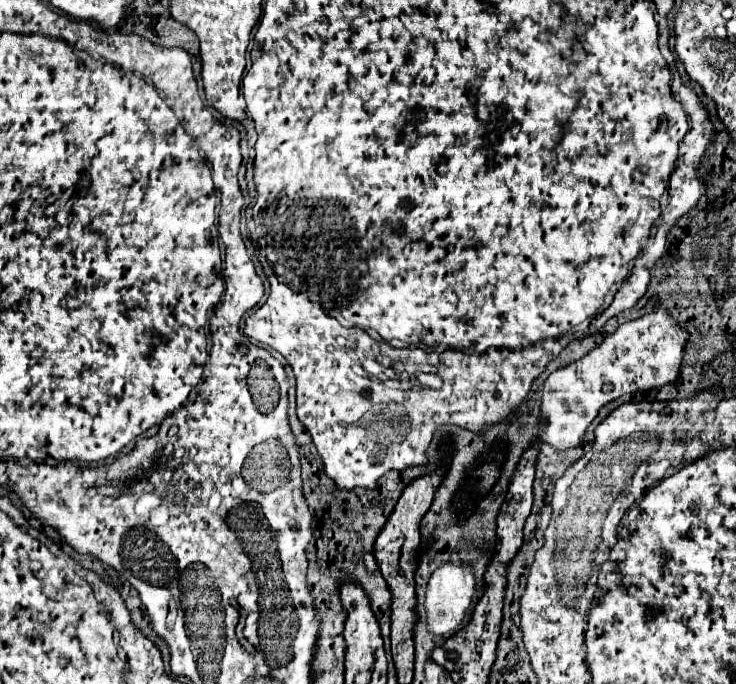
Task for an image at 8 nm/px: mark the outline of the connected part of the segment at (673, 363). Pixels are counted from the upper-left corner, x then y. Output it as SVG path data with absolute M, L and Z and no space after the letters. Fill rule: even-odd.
M662 309L652 315L620 325L586 357L568 367L556 369L546 379L542 395L542 413L538 423L540 441L562 451L578 447L588 425L594 421L596 413L606 403L622 395L648 391L652 387L672 383L678 377L686 341L688 333L674 323L668 311ZM604 383L612 383L614 391L602 393Z

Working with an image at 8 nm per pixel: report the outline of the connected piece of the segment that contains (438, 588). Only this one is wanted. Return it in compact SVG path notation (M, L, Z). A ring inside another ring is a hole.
M450 561L444 563L442 567L438 567L430 581L428 581L428 591L426 591L426 615L428 615L428 631L432 631L432 635L442 635L442 633L450 633L454 631L460 621L464 619L470 603L472 603L472 595L476 589L476 581L474 581L474 573L470 565L460 565L460 561Z

